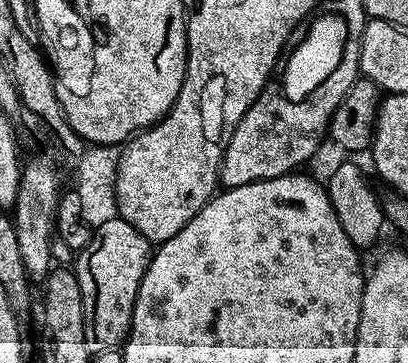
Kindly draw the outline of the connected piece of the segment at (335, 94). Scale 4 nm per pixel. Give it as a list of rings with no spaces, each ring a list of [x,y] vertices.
[[[331,72],[333,78],[328,76],[310,95],[301,102],[294,101],[292,97],[284,93],[269,94],[263,92],[247,108],[243,120],[237,122],[233,134],[226,141],[225,155],[221,161],[219,171],[219,182],[222,187],[242,186],[248,182],[261,182],[265,178],[282,178],[285,174],[292,174],[317,150],[322,136],[328,131],[331,118],[336,112],[339,104],[343,102],[347,92],[351,90],[356,78],[345,78],[341,74]]]

